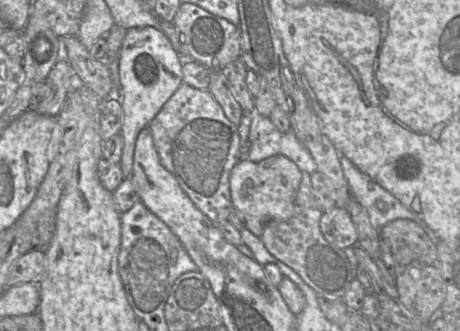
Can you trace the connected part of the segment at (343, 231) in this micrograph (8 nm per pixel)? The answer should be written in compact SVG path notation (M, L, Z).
M334 206L324 211L320 229L324 238L337 248L343 250L357 245L357 227L345 208Z

